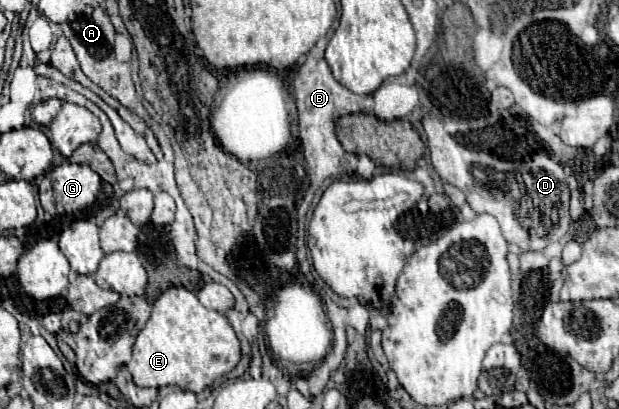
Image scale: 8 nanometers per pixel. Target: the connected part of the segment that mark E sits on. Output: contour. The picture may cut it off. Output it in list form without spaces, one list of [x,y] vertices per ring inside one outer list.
[[[168,288],[154,302],[152,316],[140,330],[132,360],[126,364],[136,386],[180,386],[182,390],[202,392],[216,378],[228,374],[240,362],[240,342],[228,318],[200,304],[186,288]]]

